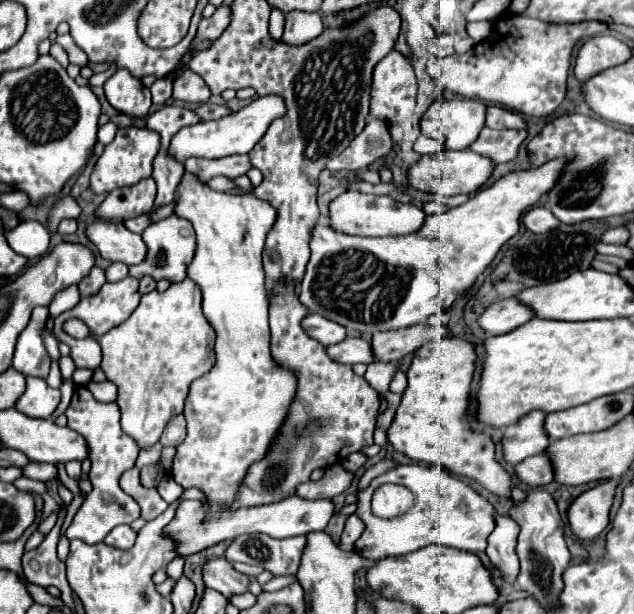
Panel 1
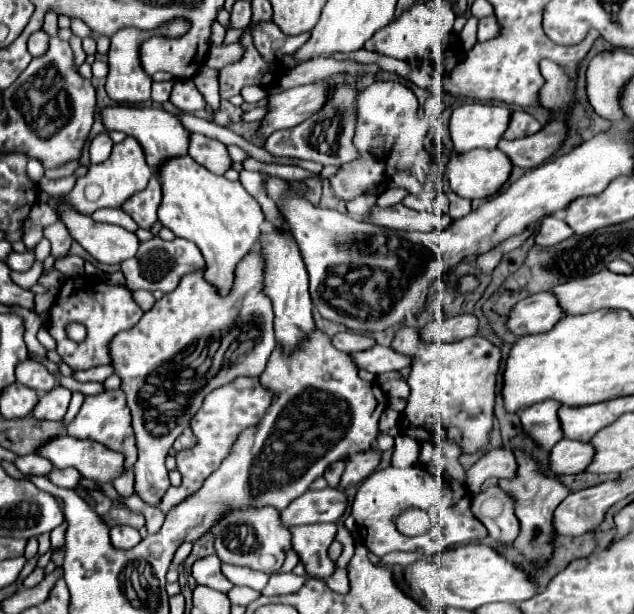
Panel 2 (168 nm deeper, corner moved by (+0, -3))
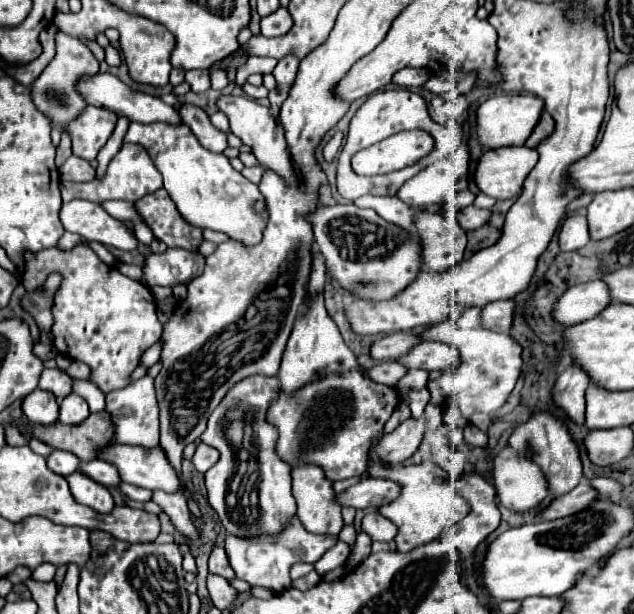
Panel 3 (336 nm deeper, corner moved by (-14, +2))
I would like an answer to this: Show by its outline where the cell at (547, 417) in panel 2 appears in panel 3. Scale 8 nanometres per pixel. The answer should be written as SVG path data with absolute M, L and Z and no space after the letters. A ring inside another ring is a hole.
M574 362L564 364L562 372L558 374L554 400L576 424L584 422L584 392L590 384L590 376Z

